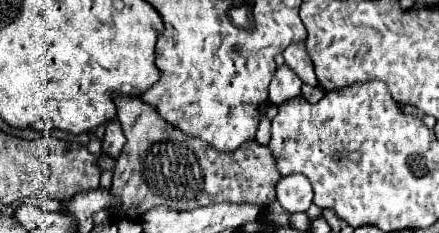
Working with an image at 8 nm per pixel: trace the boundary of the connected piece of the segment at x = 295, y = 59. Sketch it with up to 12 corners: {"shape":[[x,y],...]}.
{"shape":[[305,41],[283,51],[285,63],[299,73],[303,83],[317,85],[313,61]]}

